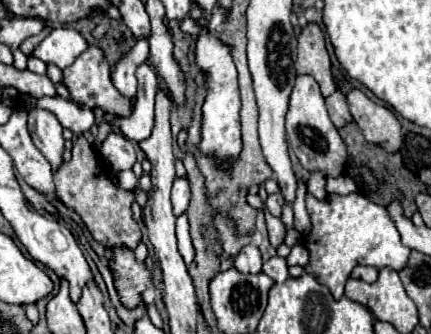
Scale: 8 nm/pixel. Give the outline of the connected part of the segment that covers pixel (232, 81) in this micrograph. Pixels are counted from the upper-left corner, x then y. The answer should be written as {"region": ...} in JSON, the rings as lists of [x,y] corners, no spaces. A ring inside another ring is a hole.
{"region":[[[204,28],[196,42],[196,64],[208,72],[208,96],[202,106],[202,142],[200,150],[222,160],[234,160],[240,154],[240,94],[238,94],[238,74],[230,56],[230,48],[220,40],[212,38]]]}

